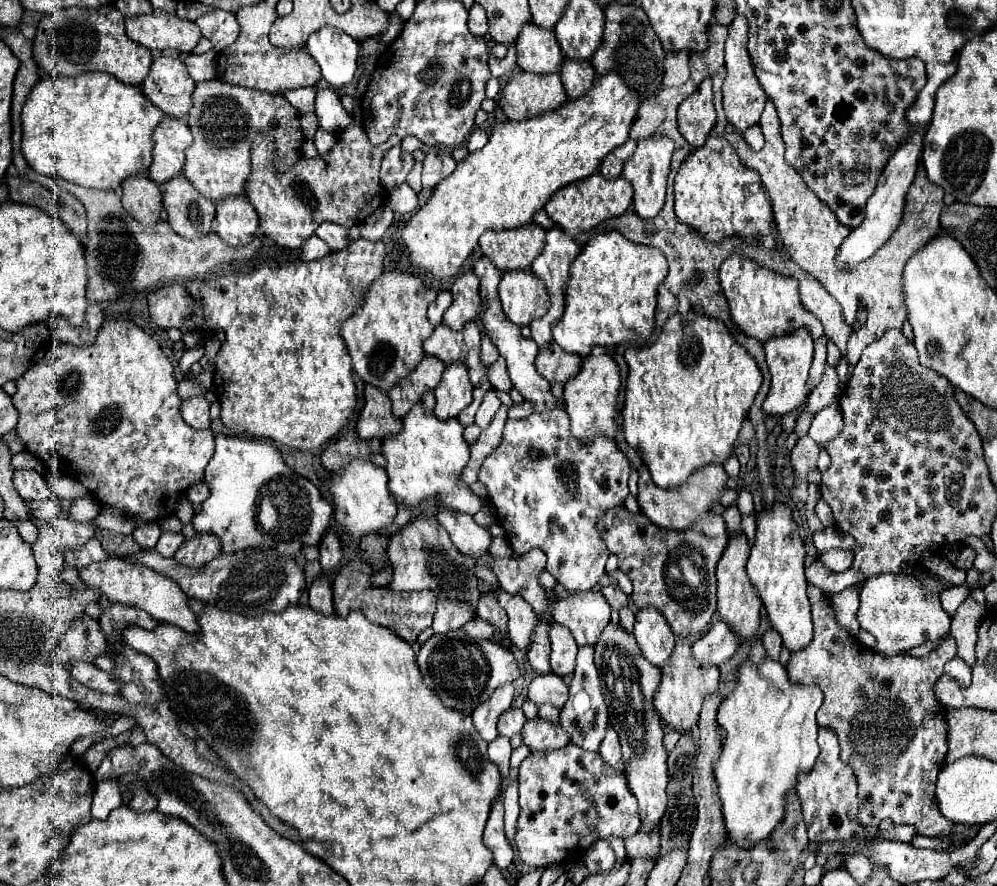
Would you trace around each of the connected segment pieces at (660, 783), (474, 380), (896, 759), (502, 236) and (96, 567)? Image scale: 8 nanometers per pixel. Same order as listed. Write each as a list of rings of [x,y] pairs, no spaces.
[[[610,623],[600,641],[594,647],[596,665],[602,677],[602,693],[606,697],[606,705],[610,711],[610,725],[620,735],[622,745],[622,761],[624,761],[624,777],[628,781],[630,793],[638,801],[638,813],[642,819],[640,829],[652,831],[660,825],[660,819],[666,811],[666,785],[668,785],[668,771],[666,771],[666,749],[662,745],[662,723],[654,709],[654,695],[658,691],[658,667],[650,665],[642,657],[634,635],[626,633],[622,627]]]
[[[466,323],[462,331],[438,325],[434,335],[424,341],[424,353],[440,359],[444,365],[464,363],[468,367],[472,387],[480,387],[486,377],[486,367],[480,361],[480,337],[480,327],[476,323]]]
[[[808,585],[808,599],[812,603],[812,621],[814,621],[814,639],[812,643],[790,655],[786,673],[792,683],[818,685],[824,693],[822,709],[818,711],[818,725],[832,729],[840,741],[840,757],[852,765],[858,779],[858,797],[860,813],[858,819],[862,825],[874,829],[880,821],[890,819],[896,825],[914,825],[918,833],[936,837],[950,833],[954,823],[942,817],[936,803],[936,777],[944,765],[948,749],[948,731],[946,731],[946,711],[934,697],[934,681],[944,673],[944,665],[956,655],[954,637],[948,635],[936,649],[926,657],[880,657],[866,645],[858,643],[848,635],[836,621],[826,593],[814,585]]]
[[[536,223],[508,231],[486,231],[480,237],[482,255],[500,271],[530,269],[532,261],[542,253],[544,243],[546,231]]]
[[[112,555],[102,563],[92,563],[86,569],[80,569],[80,577],[84,579],[84,583],[88,587],[98,587],[108,597],[110,603],[122,603],[122,605],[138,607],[138,609],[146,611],[150,617],[158,619],[160,623],[176,625],[176,627],[180,627],[188,633],[198,633],[200,631],[198,617],[190,609],[186,593],[182,593],[182,589],[170,577],[158,575],[152,569],[144,567],[144,565],[128,563],[128,561],[122,561],[122,559]]]

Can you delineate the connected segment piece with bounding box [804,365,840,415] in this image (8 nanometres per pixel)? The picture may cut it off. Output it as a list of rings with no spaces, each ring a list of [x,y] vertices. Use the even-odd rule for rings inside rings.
[[[826,365],[824,377],[822,377],[820,385],[816,385],[814,391],[810,393],[804,411],[810,413],[810,415],[818,415],[824,407],[828,407],[832,403],[838,403],[838,397],[840,397],[840,385],[838,385],[836,369]]]

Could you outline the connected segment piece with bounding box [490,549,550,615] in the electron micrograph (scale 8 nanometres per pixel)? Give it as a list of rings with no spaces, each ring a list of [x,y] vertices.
[[[532,549],[526,555],[512,559],[494,559],[492,569],[500,581],[500,587],[512,595],[522,595],[536,615],[548,613],[548,593],[540,585],[540,573],[546,565],[546,553],[542,549]]]

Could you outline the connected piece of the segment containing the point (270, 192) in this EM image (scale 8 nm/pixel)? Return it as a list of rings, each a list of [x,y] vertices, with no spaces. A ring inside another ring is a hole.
[[[352,123],[338,135],[336,147],[326,157],[302,157],[292,171],[284,175],[274,173],[274,141],[266,135],[258,135],[252,147],[254,169],[246,185],[246,197],[254,205],[260,217],[260,231],[276,241],[280,247],[300,247],[320,223],[330,221],[346,229],[362,223],[372,215],[388,197],[378,173],[382,157],[394,145],[400,145],[400,137],[390,137],[382,145],[372,145],[360,123]]]

